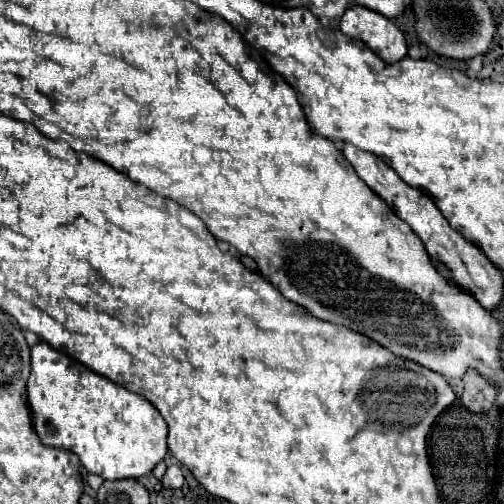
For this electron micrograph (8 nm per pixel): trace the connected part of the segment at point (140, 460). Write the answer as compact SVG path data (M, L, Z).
M46 342L34 344L30 354L28 404L34 428L46 446L78 454L82 466L104 480L140 478L164 460L168 428L160 412L146 398L88 370Z

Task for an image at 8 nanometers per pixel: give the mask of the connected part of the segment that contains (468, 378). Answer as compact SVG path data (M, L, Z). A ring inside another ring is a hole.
M468 372L462 382L462 398L460 400L472 412L490 414L496 408L496 404L494 404L496 388L492 384L488 384L486 380L482 380L476 372Z

